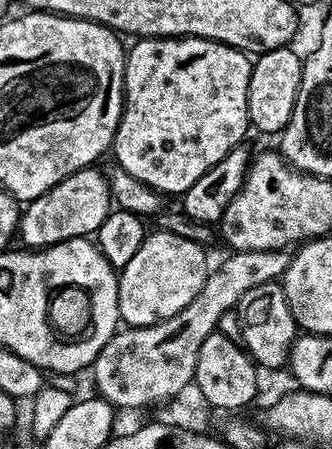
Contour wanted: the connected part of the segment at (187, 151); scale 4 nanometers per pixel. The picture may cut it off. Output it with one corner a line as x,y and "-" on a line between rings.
183,37
181,39
143,39
139,38
138,43
133,48
129,48
126,56
126,98
122,109
122,120
118,123
118,131
114,134
112,144
112,155
115,155
117,166
123,167
132,177
144,181
154,191
163,196
181,196
200,177
204,177
218,162
234,147
243,142
246,130
251,130
252,124
248,113
248,85
250,84
250,68
252,59
247,52
238,51
235,47
229,47
223,43
217,43
211,39
195,39
193,37

